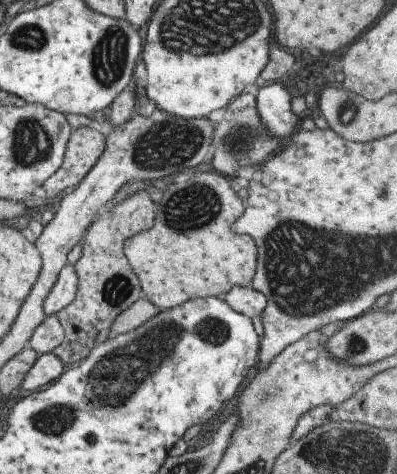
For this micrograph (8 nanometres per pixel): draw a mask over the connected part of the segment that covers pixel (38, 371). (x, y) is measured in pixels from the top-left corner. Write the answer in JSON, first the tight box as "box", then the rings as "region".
{"box":[18,353,65,391],"region":[[[52,353],[40,354],[26,375],[22,377],[18,389],[20,391],[34,391],[40,389],[42,385],[57,379],[64,371],[65,367],[56,359]]]}

